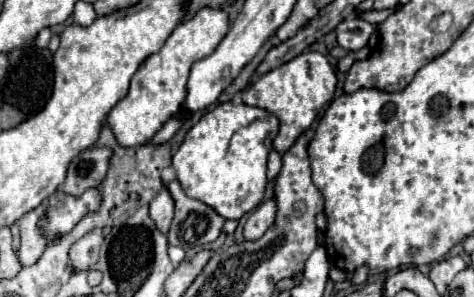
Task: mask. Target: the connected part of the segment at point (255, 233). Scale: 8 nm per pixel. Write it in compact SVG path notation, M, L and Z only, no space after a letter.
M274 199L262 203L262 205L248 217L248 221L246 221L246 225L244 225L244 239L246 239L246 241L256 241L256 239L260 239L260 237L266 233L266 229L274 223L274 213L276 213L276 203L274 203Z

